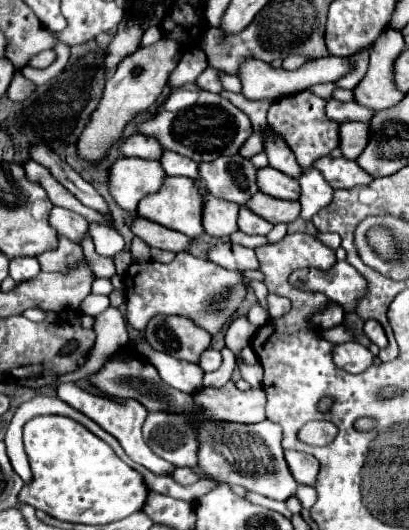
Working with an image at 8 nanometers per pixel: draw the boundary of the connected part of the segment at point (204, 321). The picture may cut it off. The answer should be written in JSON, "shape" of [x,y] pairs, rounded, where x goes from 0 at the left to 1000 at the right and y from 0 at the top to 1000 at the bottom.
{"shape":[[[433,477],[418,496],[325,496],[301,519],[301,538],[311,553],[311,606],[320,617],[350,625],[359,606],[384,594],[447,594],[472,602],[487,617],[526,632],[550,606],[579,587],[599,560],[594,519],[584,511],[555,511],[535,500],[482,489],[467,477]]]}

